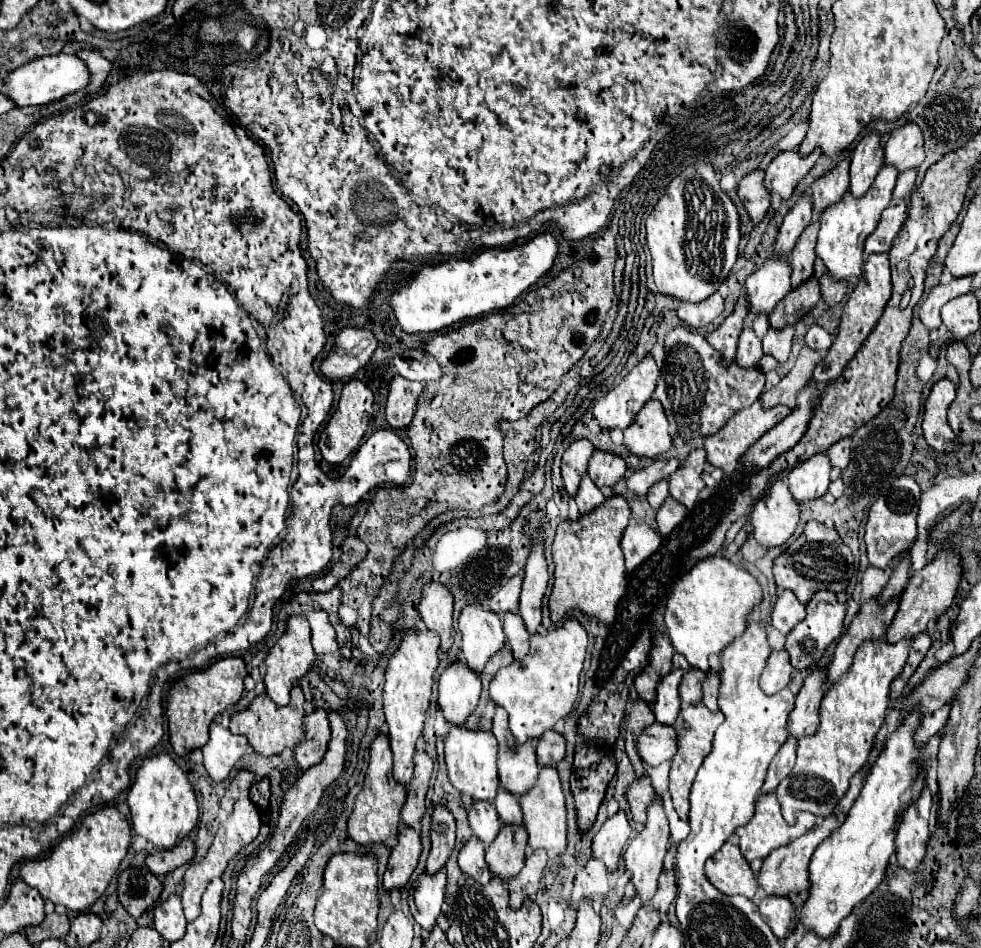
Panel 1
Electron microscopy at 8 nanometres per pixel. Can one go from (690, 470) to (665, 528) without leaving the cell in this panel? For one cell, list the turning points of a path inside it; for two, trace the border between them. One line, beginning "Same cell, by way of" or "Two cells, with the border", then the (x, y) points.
Two cells, with the border (669, 495), (672, 496), (672, 498), (678, 500), (678, 502), (684, 504), (684, 506), (686, 506), (687, 509)

